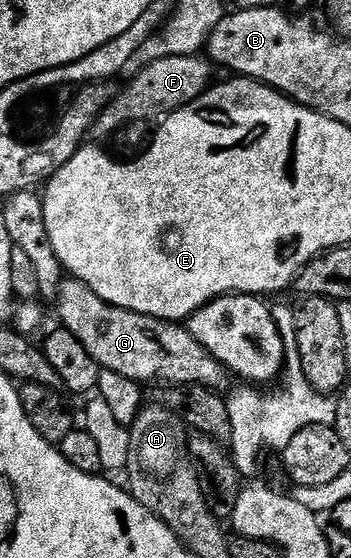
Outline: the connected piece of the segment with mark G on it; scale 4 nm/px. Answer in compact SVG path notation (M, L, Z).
M73 278L63 279L56 307L62 319L61 327L80 338L80 346L92 354L99 369L107 368L116 374L124 374L124 378L132 378L142 386L159 380L162 384L182 384L217 391L226 384L228 373L225 366L208 354L208 350L204 350L181 323L157 320L106 304L104 298L100 298L87 284Z

